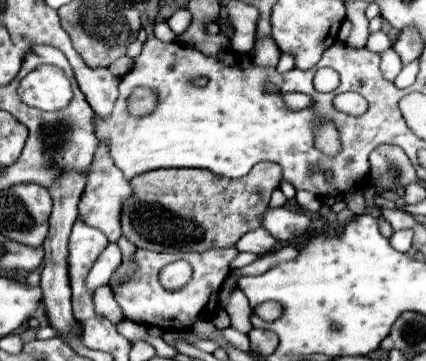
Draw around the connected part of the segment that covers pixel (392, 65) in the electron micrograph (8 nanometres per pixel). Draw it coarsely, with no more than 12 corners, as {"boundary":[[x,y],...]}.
{"boundary":[[394,49],[382,53],[380,69],[388,81],[402,71]]}

